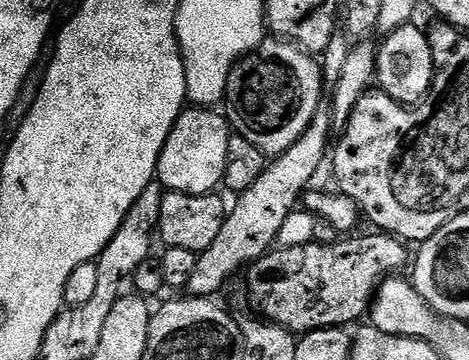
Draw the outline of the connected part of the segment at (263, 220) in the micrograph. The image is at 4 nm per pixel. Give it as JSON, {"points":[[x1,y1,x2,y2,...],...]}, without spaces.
{"points":[[321,105,316,110,314,121,298,137,294,145,275,156,265,166,262,177,250,185,250,189,239,196,236,204,231,204,230,210,225,214,224,224,218,237,210,249,198,254,198,269,194,269,194,277,190,277,190,285,186,289,192,297,216,297,216,294,245,268,262,258,273,250,276,238,280,230,288,223,292,210,298,207,305,191,309,190,312,178,320,171,320,166,325,166,326,156,330,151,330,139,328,134,334,131,332,112,327,106]]}

